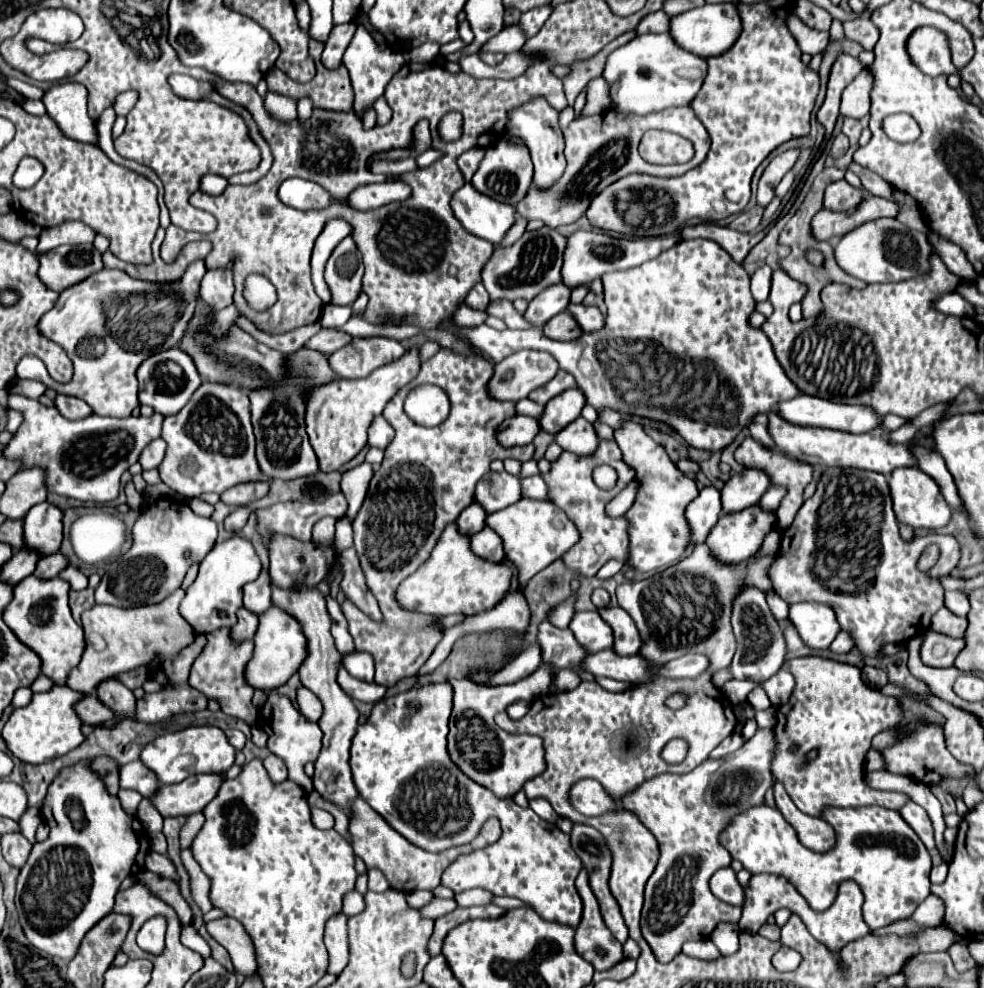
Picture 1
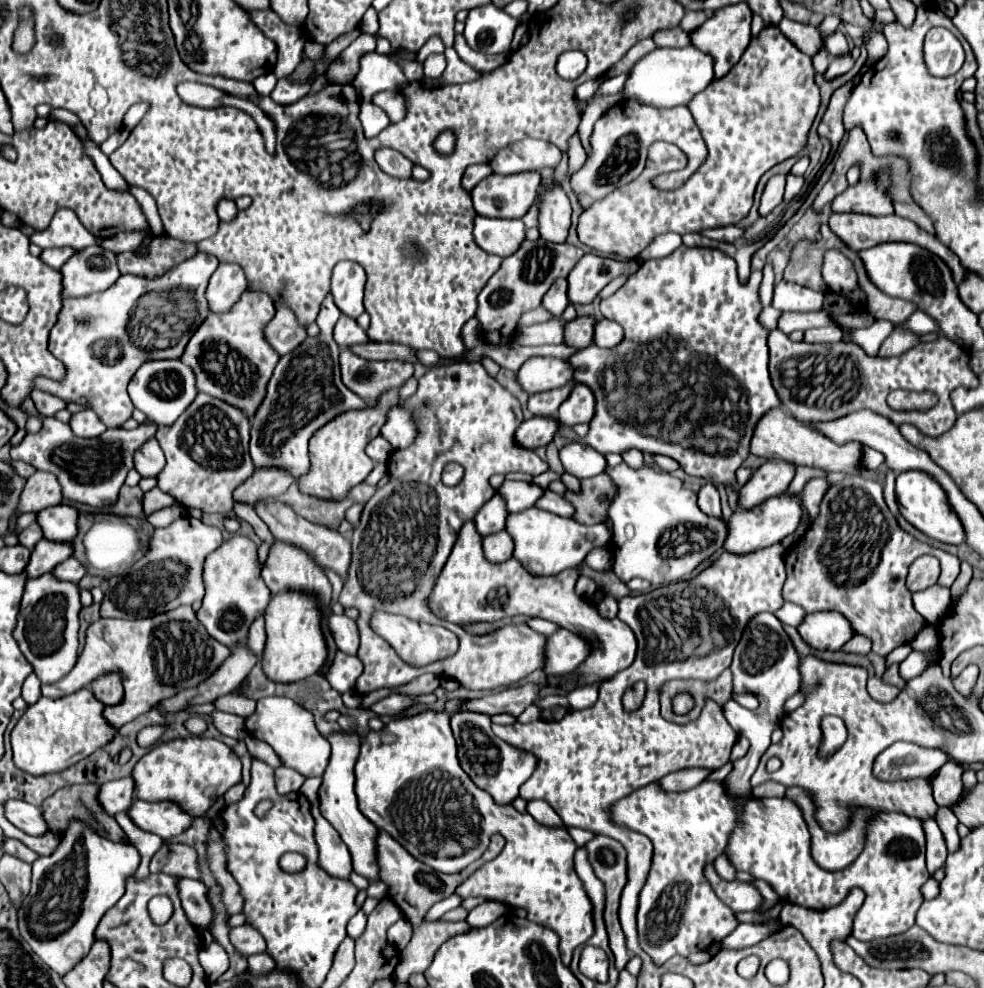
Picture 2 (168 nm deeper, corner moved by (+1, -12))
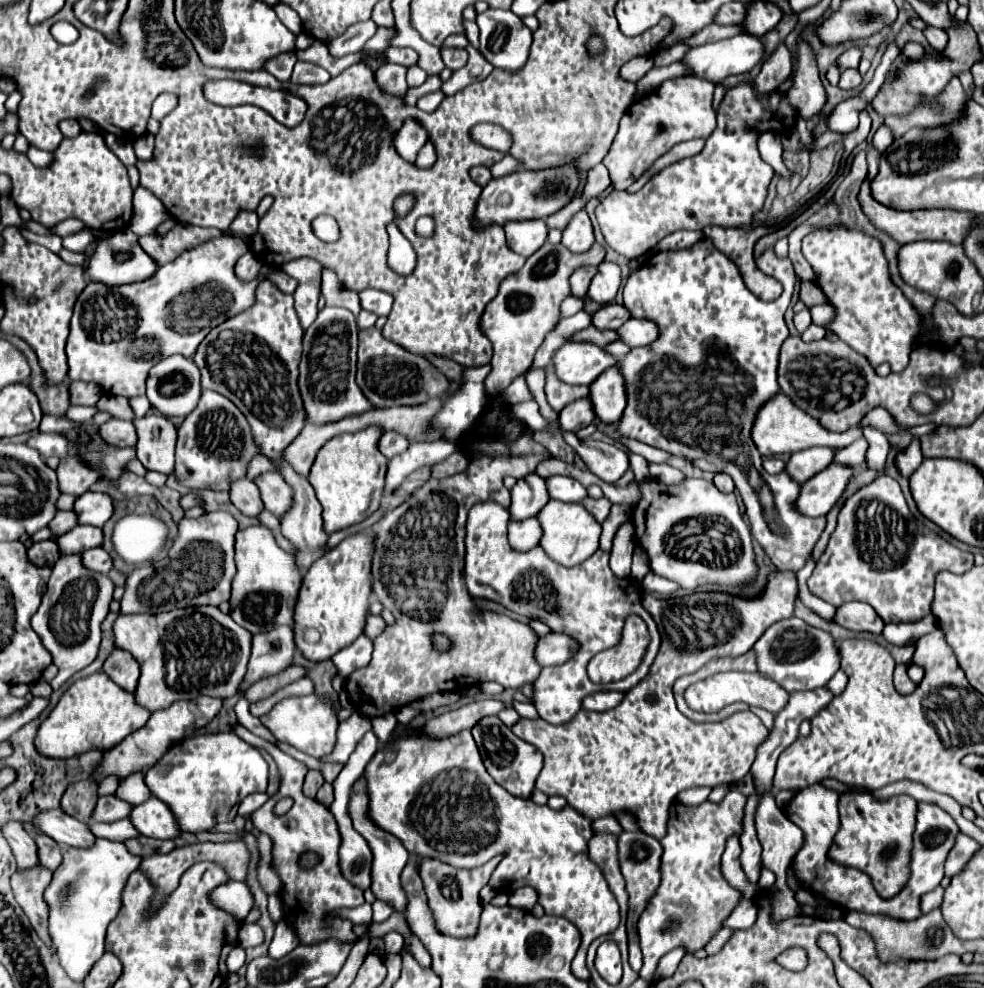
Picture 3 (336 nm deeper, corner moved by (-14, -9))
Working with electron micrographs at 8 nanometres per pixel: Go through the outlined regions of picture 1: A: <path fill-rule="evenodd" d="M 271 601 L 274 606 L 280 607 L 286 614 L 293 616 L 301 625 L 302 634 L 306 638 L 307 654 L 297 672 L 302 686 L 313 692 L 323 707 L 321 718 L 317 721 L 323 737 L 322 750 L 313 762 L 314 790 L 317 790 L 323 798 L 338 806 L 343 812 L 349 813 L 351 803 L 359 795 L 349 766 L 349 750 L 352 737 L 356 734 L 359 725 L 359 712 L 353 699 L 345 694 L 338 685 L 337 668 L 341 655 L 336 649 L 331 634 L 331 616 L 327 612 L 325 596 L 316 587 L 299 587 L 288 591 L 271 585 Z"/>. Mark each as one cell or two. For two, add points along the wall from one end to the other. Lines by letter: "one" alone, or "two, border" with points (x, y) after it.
A: one

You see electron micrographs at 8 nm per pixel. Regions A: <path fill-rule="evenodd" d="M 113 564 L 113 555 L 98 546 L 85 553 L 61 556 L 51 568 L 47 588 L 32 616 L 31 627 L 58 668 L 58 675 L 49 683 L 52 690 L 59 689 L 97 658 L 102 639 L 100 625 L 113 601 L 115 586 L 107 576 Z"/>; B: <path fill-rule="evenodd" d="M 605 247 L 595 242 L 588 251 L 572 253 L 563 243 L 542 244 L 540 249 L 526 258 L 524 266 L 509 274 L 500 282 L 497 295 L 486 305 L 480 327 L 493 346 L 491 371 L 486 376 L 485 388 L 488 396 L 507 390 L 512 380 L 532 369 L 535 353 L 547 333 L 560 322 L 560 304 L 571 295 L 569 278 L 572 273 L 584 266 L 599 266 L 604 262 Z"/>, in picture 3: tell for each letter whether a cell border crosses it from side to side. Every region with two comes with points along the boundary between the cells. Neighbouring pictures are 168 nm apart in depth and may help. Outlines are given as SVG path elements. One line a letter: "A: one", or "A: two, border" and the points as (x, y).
A: two, border (81, 554), (80, 563), (85, 568), (90, 571), (106, 574)
B: one

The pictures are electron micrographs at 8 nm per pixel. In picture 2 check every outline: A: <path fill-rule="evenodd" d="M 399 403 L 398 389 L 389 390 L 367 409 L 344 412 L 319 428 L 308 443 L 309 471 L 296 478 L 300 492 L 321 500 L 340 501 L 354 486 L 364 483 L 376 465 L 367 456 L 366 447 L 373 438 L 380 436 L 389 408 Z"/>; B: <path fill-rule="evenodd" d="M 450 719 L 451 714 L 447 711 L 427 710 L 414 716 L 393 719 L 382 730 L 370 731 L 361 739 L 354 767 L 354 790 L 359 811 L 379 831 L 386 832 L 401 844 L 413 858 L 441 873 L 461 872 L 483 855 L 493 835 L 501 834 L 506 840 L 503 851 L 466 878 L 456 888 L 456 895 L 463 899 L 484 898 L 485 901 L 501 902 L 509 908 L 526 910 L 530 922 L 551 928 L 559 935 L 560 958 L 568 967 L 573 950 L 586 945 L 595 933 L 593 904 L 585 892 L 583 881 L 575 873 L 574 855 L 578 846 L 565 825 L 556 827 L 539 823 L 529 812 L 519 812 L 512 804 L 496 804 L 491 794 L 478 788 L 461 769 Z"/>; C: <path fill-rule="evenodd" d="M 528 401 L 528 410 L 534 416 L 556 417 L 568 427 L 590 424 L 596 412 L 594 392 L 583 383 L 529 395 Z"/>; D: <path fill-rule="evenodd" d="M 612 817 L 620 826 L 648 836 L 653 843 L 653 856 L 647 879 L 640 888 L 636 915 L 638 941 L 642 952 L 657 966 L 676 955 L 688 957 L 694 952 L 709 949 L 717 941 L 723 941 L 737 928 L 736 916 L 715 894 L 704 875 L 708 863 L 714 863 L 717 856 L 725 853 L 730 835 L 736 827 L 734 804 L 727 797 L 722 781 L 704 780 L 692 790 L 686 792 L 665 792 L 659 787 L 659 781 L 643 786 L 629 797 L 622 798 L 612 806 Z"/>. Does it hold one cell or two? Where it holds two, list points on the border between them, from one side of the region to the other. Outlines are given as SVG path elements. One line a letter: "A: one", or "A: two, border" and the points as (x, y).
A: one
B: one
C: two, border (573, 384), (570, 393), (557, 408), (556, 416)
D: one

